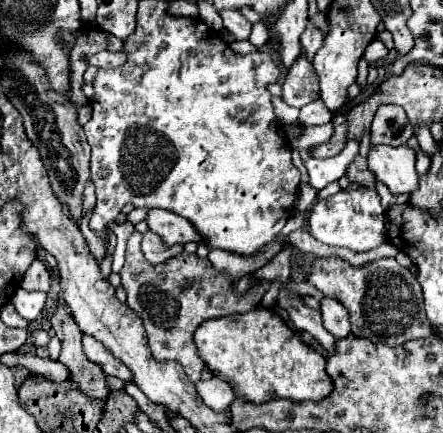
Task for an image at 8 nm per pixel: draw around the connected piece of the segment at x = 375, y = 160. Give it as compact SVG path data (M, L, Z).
M372 146L368 168L376 174L376 180L396 196L412 194L412 190L418 188L414 152L408 146Z

